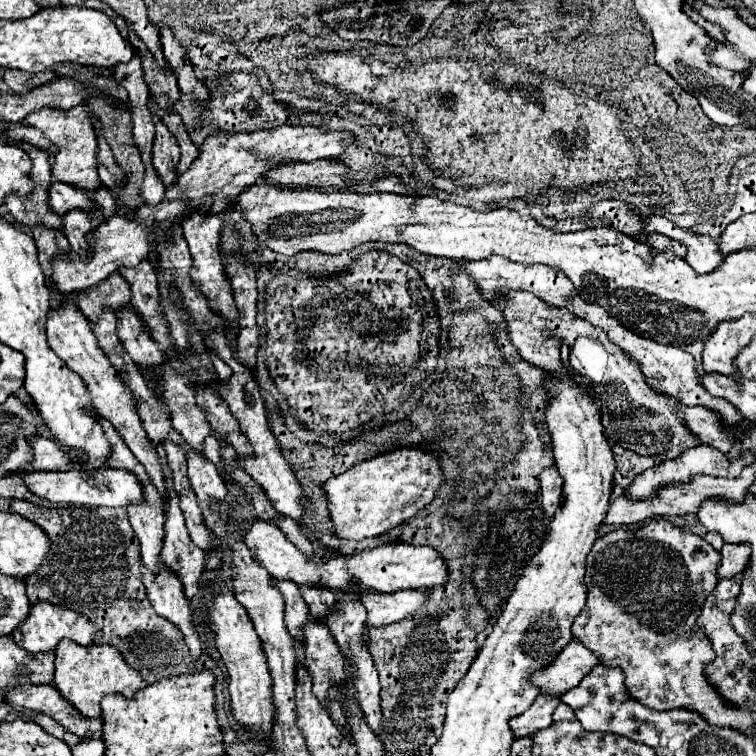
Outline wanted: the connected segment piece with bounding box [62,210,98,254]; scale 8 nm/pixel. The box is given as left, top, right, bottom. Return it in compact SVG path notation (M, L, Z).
M70 210L66 212L66 216L62 216L62 230L70 242L70 248L74 252L86 254L86 242L84 242L84 234L90 232L98 222L94 222L92 218L88 218L86 212L82 210Z

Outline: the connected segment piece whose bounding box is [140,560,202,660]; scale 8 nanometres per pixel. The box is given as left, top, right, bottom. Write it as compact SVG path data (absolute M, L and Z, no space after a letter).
M162 560L158 562L158 566L160 566L158 574L146 570L144 564L140 566L148 600L152 602L158 616L170 620L182 630L190 654L196 660L202 654L202 642L192 624L192 606L186 600L186 594L182 592L182 582L178 580L178 576L170 568L166 568Z

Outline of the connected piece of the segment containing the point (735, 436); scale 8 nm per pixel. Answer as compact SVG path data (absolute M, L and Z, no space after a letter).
M684 406L680 408L680 418L700 438L702 444L712 444L724 454L728 454L734 442L738 442L744 434L752 430L752 424L748 420L740 420L732 426L722 424L718 412L710 412L706 406Z

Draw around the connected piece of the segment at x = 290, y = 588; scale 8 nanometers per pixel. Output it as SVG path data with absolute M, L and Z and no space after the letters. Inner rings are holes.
M272 578L272 584L284 596L284 604L286 604L286 608L284 608L284 620L286 620L286 626L288 626L290 634L296 640L302 640L300 628L308 620L308 604L304 602L304 598L300 594L300 588L296 584L290 584L290 580L274 580Z

